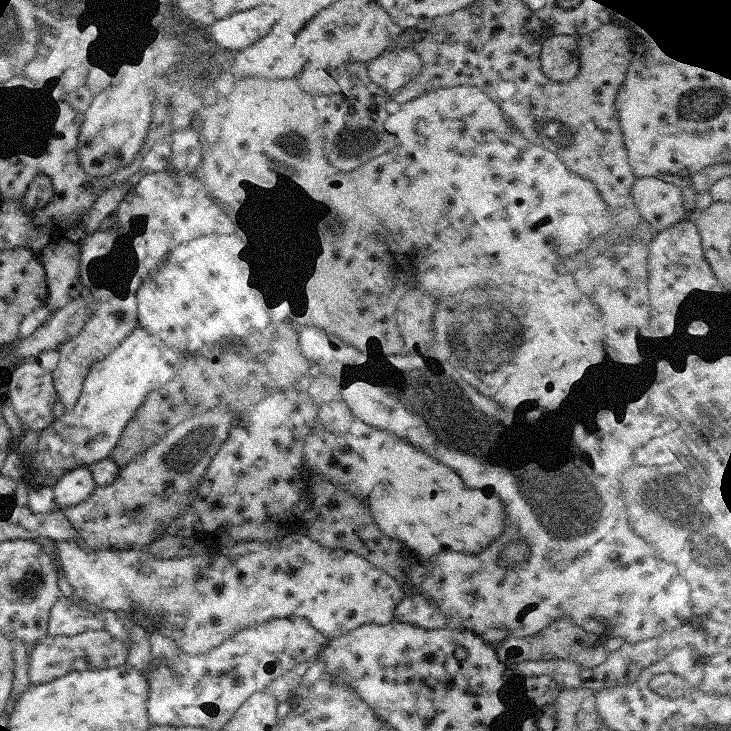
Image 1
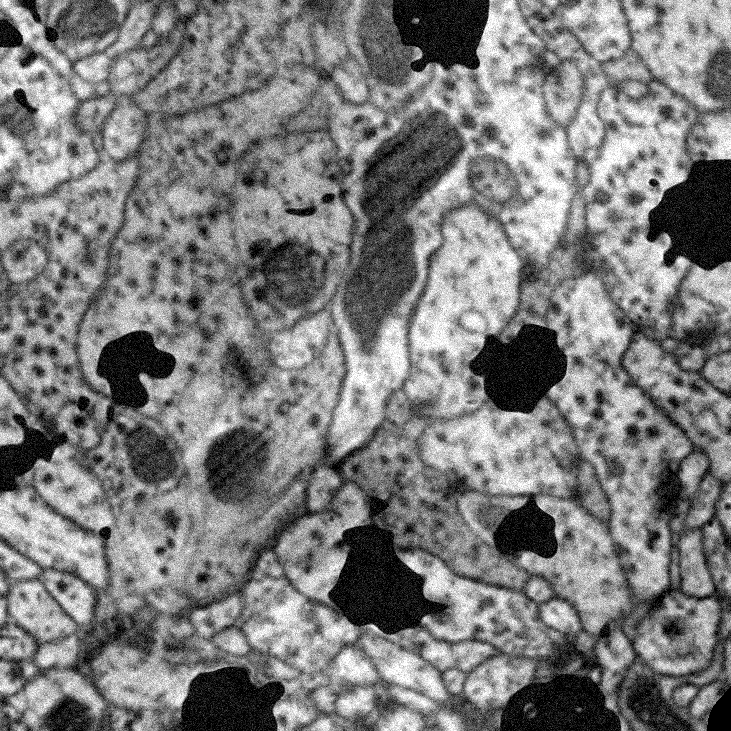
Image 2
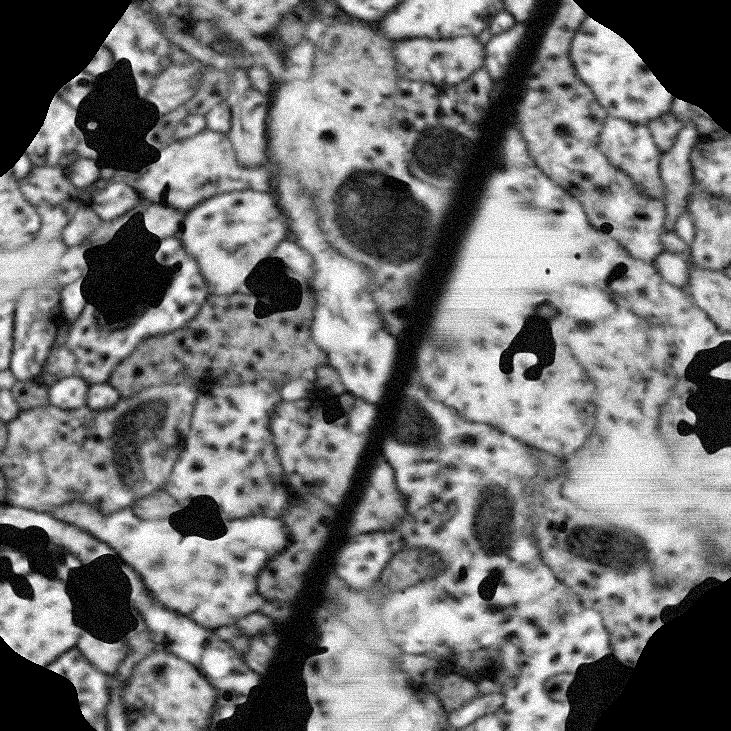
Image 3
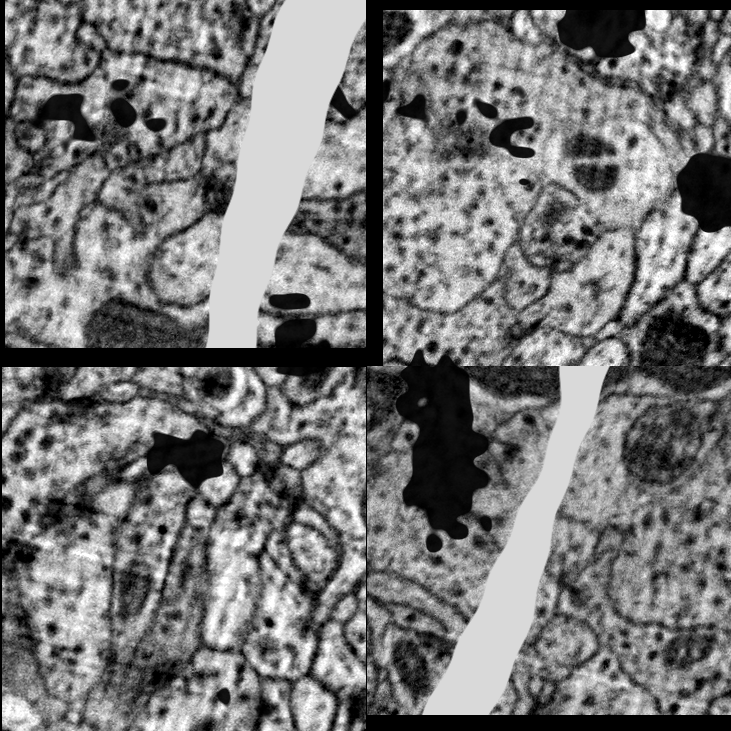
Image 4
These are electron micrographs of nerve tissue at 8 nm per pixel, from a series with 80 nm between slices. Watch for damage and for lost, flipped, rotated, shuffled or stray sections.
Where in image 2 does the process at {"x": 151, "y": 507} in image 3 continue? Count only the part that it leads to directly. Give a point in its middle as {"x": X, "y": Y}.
{"x": 591, "y": 495}

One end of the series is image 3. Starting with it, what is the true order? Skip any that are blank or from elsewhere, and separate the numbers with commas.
3, 2, 1, 4

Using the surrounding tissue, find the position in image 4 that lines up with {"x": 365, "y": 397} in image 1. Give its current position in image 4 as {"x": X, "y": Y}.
{"x": 16, "y": 716}

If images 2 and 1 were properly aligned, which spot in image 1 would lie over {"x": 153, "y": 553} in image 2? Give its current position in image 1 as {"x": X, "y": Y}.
{"x": 263, "y": 115}

